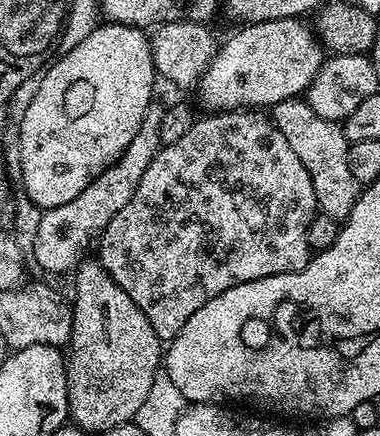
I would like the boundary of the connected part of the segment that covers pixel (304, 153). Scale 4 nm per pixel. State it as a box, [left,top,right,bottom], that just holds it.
[272,97,360,221]

